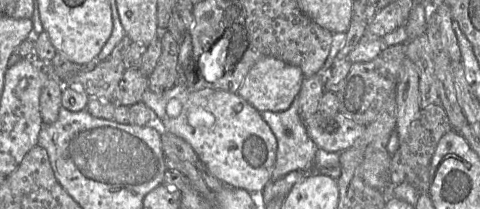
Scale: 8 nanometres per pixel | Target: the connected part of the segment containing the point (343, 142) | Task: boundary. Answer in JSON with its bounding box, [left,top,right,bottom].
[303,111,366,153]

